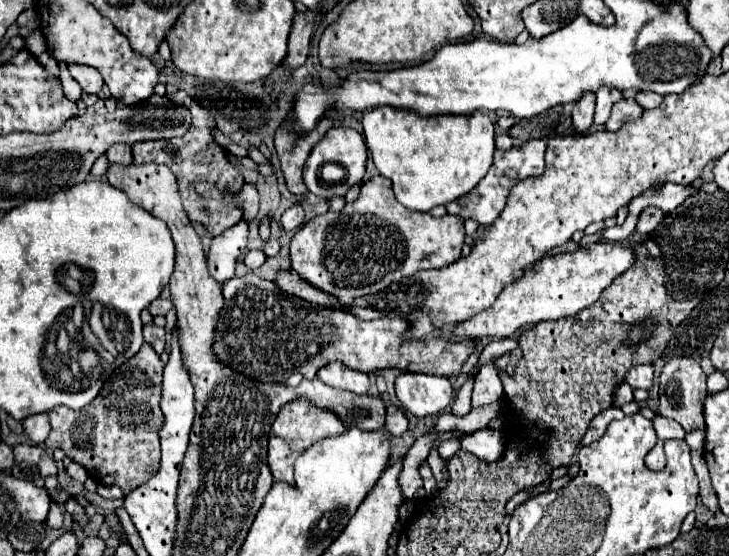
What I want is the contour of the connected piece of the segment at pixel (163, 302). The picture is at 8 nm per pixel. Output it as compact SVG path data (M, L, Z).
M156 299L156 301L150 303L150 307L148 307L148 311L150 311L152 315L166 315L170 309L172 309L172 303L170 303L168 299Z

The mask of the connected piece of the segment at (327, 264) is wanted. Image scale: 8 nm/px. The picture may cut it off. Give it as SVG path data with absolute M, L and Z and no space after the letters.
M376 175L362 185L360 197L352 205L346 205L340 213L324 213L308 221L300 231L296 231L290 243L290 259L292 271L298 273L300 279L316 287L318 291L336 297L338 303L346 307L352 303L352 299L380 293L390 283L398 283L406 277L412 277L418 271L448 267L450 263L460 259L462 247L464 247L462 217L458 215L432 217L430 213L414 213L396 201L392 181L382 175Z

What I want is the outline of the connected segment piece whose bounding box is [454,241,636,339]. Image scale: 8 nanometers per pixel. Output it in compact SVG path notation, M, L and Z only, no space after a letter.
M602 241L582 247L574 253L544 257L542 261L538 261L538 265L530 267L524 277L506 285L490 309L484 309L466 323L456 325L454 333L462 339L482 339L488 335L496 339L506 339L522 327L578 315L582 309L590 307L618 275L630 269L634 261L636 253L632 251L632 247Z

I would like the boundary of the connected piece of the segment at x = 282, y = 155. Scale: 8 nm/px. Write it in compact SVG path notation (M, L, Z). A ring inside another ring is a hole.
M326 117L326 121L322 121L322 125L318 125L318 129L314 133L310 133L310 137L306 141L290 141L290 133L286 133L284 129L276 131L274 137L274 147L280 159L280 167L286 179L286 185L290 189L290 193L294 193L300 199L308 193L304 181L302 181L302 167L310 155L310 149L324 137L324 133L332 127L332 121Z

